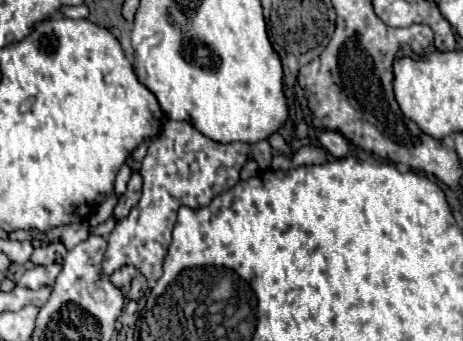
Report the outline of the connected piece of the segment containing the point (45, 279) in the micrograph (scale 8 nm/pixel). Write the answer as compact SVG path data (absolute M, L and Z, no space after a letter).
M48 265L48 267L34 267L30 271L26 271L20 279L20 285L22 287L28 287L28 289L40 289L42 285L52 285L54 279L58 277L60 273L60 265Z

